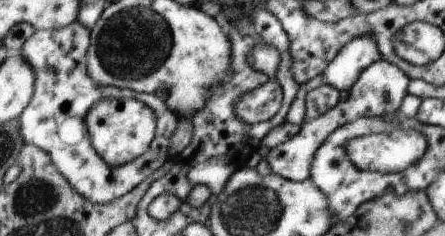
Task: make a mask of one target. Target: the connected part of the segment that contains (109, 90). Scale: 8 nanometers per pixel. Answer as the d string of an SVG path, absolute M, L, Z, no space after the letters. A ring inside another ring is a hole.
M76 21L55 30L33 31L20 47L19 56L31 66L35 74L35 82L32 97L17 120L20 125L21 140L37 146L39 150L45 150L57 172L67 180L71 189L84 200L99 205L123 196L125 192L129 192L131 188L135 188L139 182L147 178L151 172L163 166L167 158L167 140L177 128L177 115L165 106L158 95L112 86L95 86L87 74L86 67L86 50L89 41L89 29ZM103 98L139 100L155 114L155 136L147 150L121 166L107 166L97 156L87 136L87 126L83 118L87 110L97 100Z

